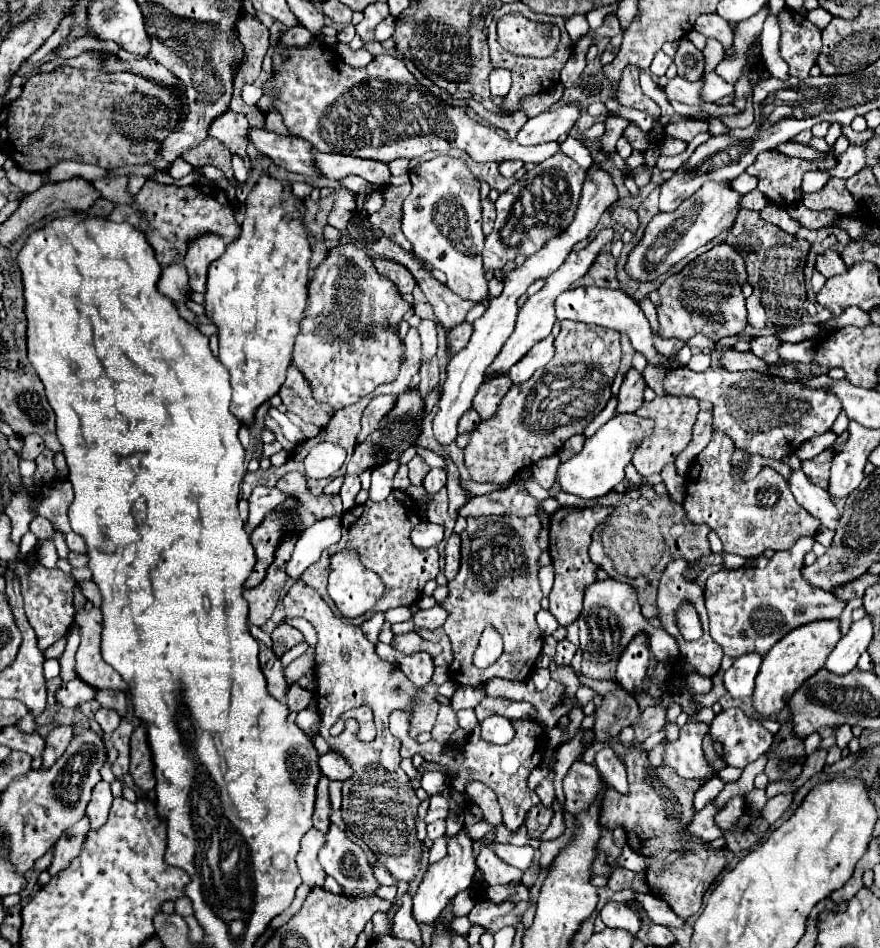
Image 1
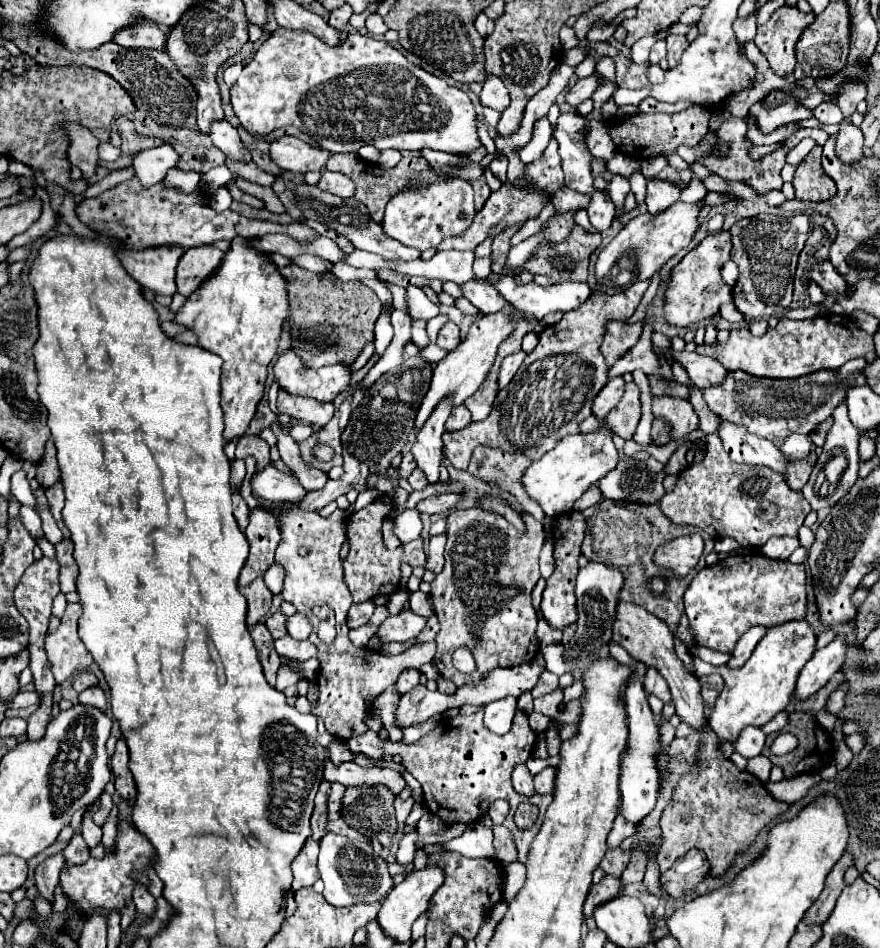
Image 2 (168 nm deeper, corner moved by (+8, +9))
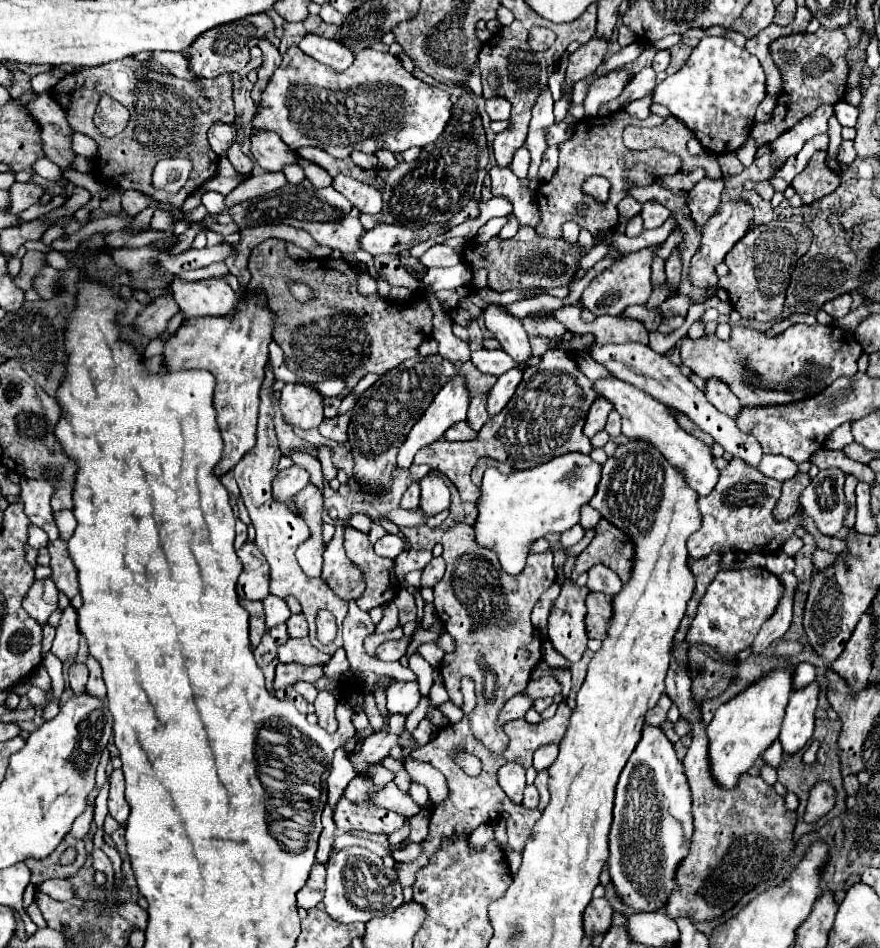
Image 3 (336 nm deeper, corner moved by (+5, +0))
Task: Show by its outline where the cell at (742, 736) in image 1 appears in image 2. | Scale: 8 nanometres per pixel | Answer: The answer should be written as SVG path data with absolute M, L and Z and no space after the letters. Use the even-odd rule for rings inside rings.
M747 726L741 730L739 738L733 742L733 748L735 748L735 752L739 752L745 758L753 758L753 756L761 754L763 744L765 744L765 734L761 732L761 728Z

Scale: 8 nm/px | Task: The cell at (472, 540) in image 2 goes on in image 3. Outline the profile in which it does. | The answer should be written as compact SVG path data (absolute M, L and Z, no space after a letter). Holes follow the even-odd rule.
M456 523L444 533L442 549L446 575L434 587L434 607L438 619L456 641L456 651L446 653L440 665L444 687L450 699L462 705L460 679L470 677L474 681L476 707L470 713L472 733L492 753L502 753L508 747L508 735L496 725L498 713L510 697L528 685L532 669L542 659L540 633L532 627L530 613L540 595L556 581L552 553L530 555L520 575L506 575L492 551L474 543L474 527L466 523Z

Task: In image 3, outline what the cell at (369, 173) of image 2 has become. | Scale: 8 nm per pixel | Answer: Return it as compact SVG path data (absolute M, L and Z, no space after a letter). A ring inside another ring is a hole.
M468 93L454 103L452 117L444 133L438 137L438 141L432 145L426 145L420 151L422 161L420 159L412 163L400 161L392 171L386 171L386 169L366 171L366 169L358 169L358 165L354 165L350 157L334 159L332 155L328 155L318 147L300 147L298 153L304 159L310 159L312 163L318 163L320 167L324 167L330 175L344 173L348 177L360 179L362 183L376 187L384 195L382 219L362 219L360 223L364 229L372 229L378 223L396 223L412 229L426 227L430 223L446 223L456 213L460 213L472 199L474 187L478 183L478 165L488 165L486 133L484 133L478 109L472 109L472 101ZM390 199L392 199L392 207L390 207Z

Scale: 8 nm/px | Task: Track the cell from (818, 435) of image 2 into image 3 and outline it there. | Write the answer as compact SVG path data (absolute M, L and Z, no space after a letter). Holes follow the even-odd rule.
M844 423L840 425L836 431L832 431L824 443L824 447L828 449L836 449L836 451L842 451L846 445L850 445L854 439L852 439L852 433L850 433L850 423Z

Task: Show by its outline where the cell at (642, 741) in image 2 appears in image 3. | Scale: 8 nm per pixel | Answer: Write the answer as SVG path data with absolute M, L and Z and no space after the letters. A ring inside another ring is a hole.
M646 725L616 785L614 819L608 835L610 857L606 867L616 895L628 907L636 911L658 911L668 903L670 893L676 889L676 869L690 849L690 807L690 785L674 745L658 727Z

